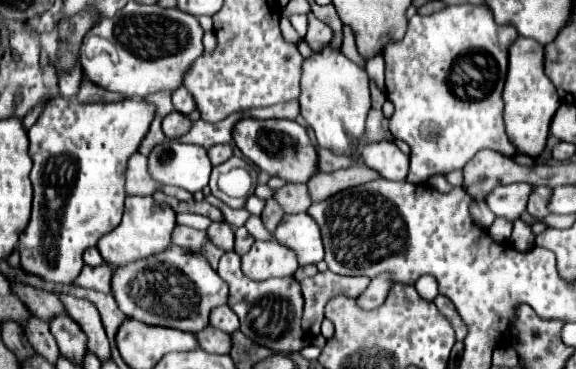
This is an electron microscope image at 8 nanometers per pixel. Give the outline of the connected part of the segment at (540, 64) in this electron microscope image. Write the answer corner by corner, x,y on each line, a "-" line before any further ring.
516,37
516,41
510,45
510,65
502,95
506,133
510,133
510,139
514,139
516,151
526,153
534,159
540,155
540,151
546,145
550,121
560,105
558,93
552,81
544,73
544,61
546,59
542,45
530,45
530,39

